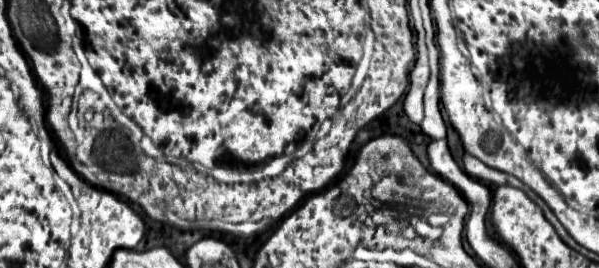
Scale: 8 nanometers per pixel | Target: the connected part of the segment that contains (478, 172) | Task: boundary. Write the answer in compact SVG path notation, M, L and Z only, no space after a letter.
M465 153L463 155L463 169L467 175L471 175L477 181L485 181L485 183L493 183L493 185L513 185L517 189L523 187L523 183L517 177L511 177L507 173L499 173L487 165L483 165L481 161L477 161L473 155Z

